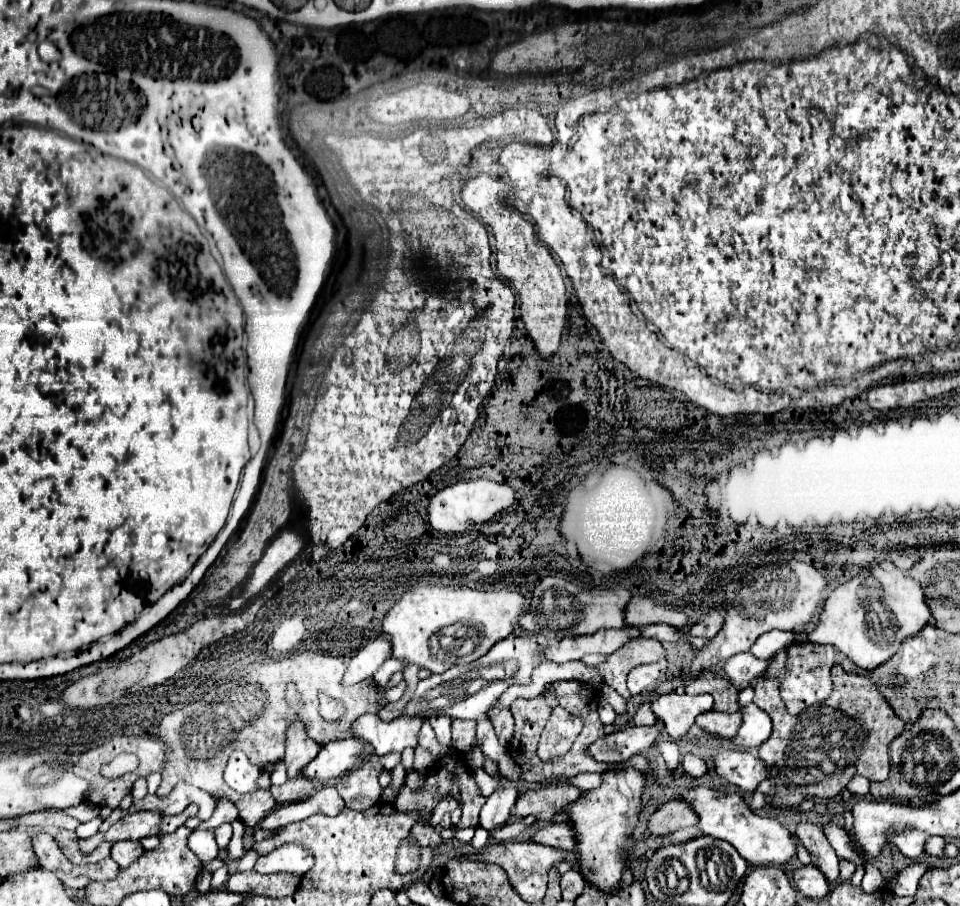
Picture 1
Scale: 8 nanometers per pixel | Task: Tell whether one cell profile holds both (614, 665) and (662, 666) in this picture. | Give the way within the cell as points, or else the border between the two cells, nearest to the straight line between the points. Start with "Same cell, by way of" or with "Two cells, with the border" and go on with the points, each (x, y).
Two cells, with the border (633, 698), (627, 686), (628, 673), (634, 667), (656, 663), (656, 661), (666, 658)

